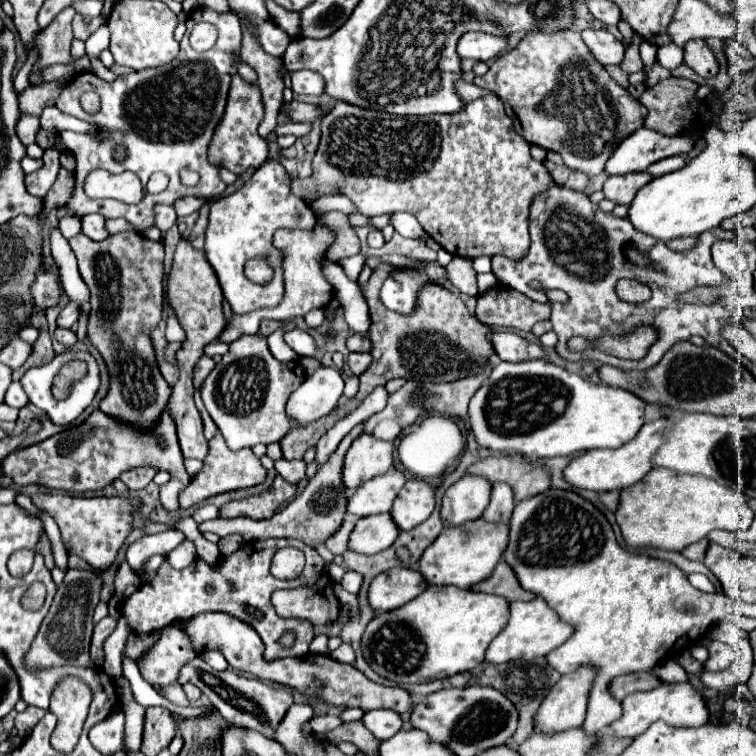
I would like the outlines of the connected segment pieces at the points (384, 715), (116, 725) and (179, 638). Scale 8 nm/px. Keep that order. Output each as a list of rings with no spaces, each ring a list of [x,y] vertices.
[[[376,709],[376,711],[366,711],[362,717],[364,725],[380,739],[388,739],[394,733],[398,733],[402,729],[402,717],[398,713],[392,713],[388,709]]]
[[[112,713],[90,729],[90,743],[104,755],[124,751],[124,713]]]
[[[172,625],[162,631],[160,641],[140,659],[140,673],[150,685],[172,685],[184,663],[196,655],[184,629]]]

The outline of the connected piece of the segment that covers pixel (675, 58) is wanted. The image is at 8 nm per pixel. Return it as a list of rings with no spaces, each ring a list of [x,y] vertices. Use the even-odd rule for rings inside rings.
[[[676,43],[662,45],[662,47],[658,47],[656,59],[658,59],[666,69],[672,71],[672,69],[676,69],[676,67],[682,63],[682,49],[680,49]]]

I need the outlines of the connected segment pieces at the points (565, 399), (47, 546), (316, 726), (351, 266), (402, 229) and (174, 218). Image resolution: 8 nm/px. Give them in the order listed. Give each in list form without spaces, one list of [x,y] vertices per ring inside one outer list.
[[[534,359],[522,363],[500,363],[494,367],[484,385],[474,393],[468,413],[472,433],[482,447],[504,453],[522,453],[530,459],[542,459],[602,447],[620,447],[632,441],[644,425],[644,407],[646,401],[634,393],[628,393],[626,389],[592,383],[550,361]]]
[[[45,532],[42,534],[35,551],[43,555],[46,567],[52,570],[54,567],[54,560],[51,551],[51,544]]]
[[[320,715],[320,717],[312,719],[312,729],[316,733],[328,733],[328,731],[336,729],[338,725],[342,725],[342,719],[340,717],[332,717],[332,715]]]
[[[355,255],[340,261],[340,265],[342,265],[342,269],[344,269],[344,273],[348,275],[350,281],[358,281],[358,275],[360,275],[365,262],[366,260],[362,258],[362,255]]]
[[[394,213],[394,215],[392,215],[392,225],[396,227],[396,231],[398,231],[402,237],[412,237],[412,239],[426,239],[426,237],[428,237],[412,215]]]
[[[156,205],[154,209],[154,227],[160,231],[168,231],[178,223],[178,216],[172,205]]]

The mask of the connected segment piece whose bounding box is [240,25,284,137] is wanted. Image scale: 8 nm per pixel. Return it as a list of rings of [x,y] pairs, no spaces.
[[[242,25],[240,55],[258,75],[258,87],[262,91],[264,101],[264,121],[260,123],[258,131],[262,137],[268,137],[276,129],[282,111],[282,93],[284,93],[282,59],[272,57],[264,53],[264,49],[260,49],[260,43],[252,33],[252,25]]]

